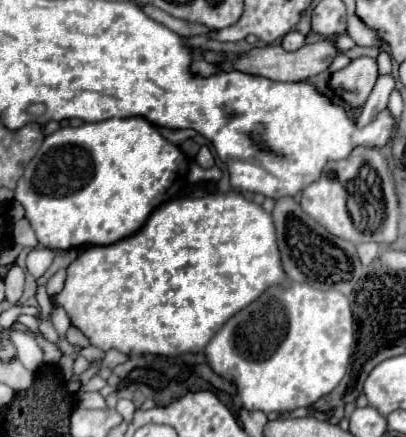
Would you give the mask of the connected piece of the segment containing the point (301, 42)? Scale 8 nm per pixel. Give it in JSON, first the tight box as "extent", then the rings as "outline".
{"extent":[281,32,305,50],"outline":[[[289,32],[285,38],[283,38],[283,42],[281,42],[281,46],[283,48],[287,48],[287,50],[299,50],[301,46],[305,46],[305,34],[301,34],[301,32]]]}

